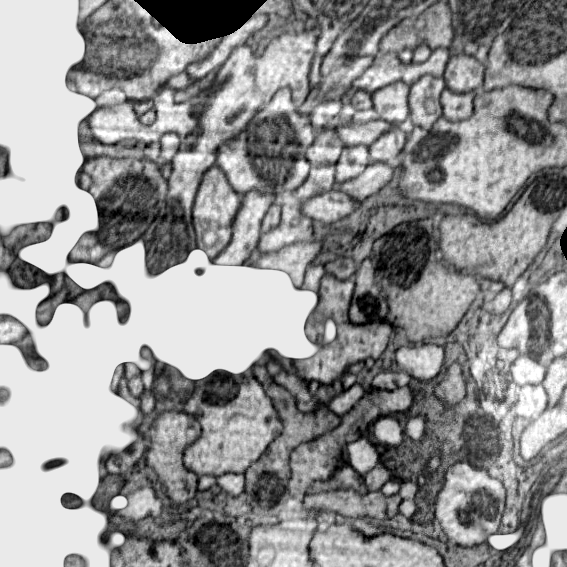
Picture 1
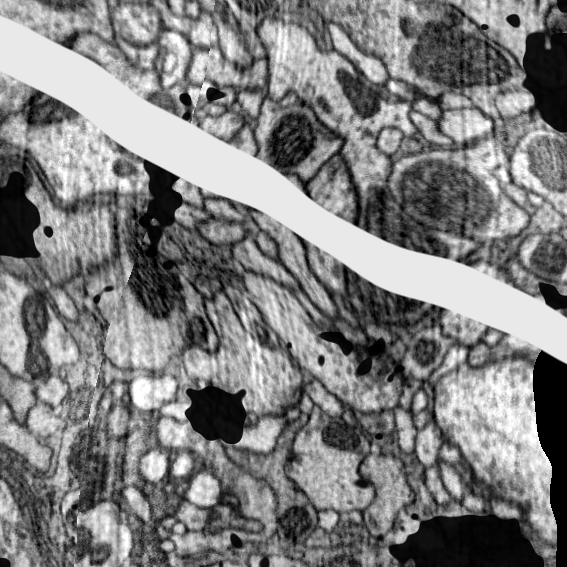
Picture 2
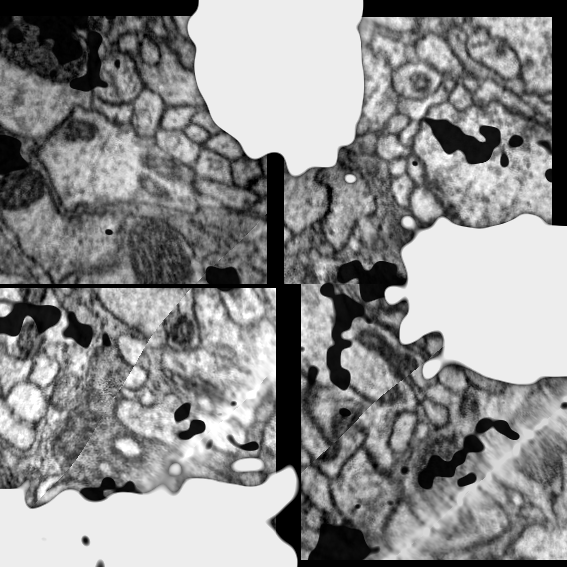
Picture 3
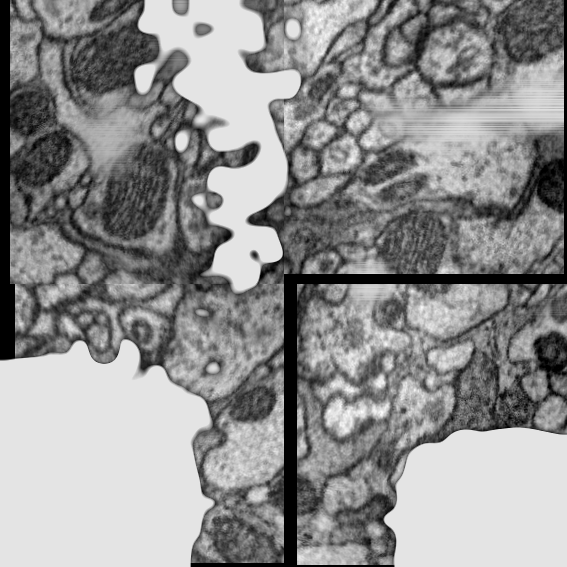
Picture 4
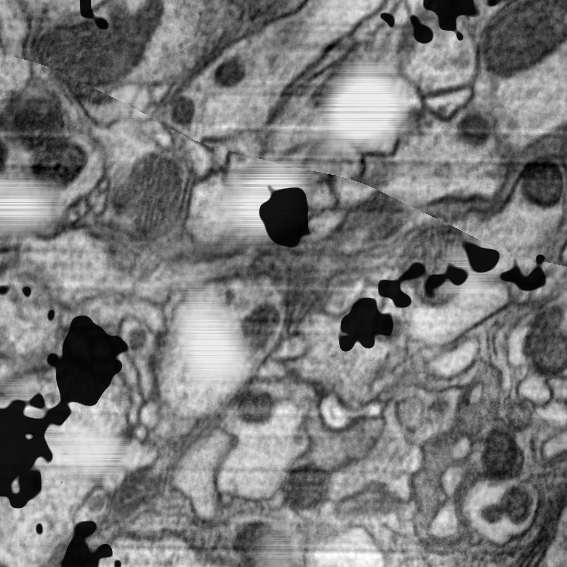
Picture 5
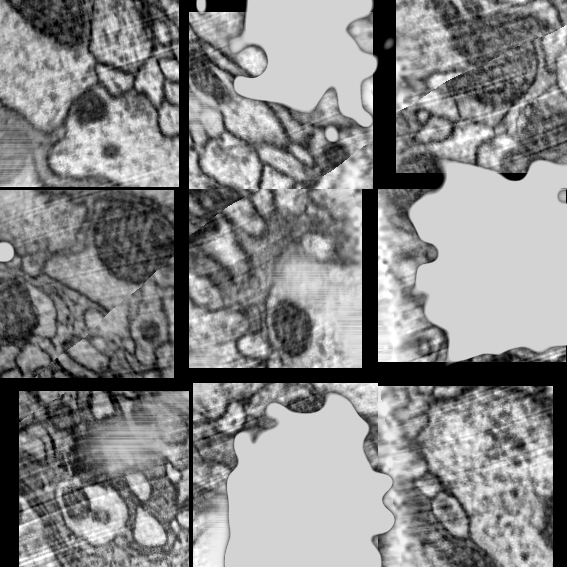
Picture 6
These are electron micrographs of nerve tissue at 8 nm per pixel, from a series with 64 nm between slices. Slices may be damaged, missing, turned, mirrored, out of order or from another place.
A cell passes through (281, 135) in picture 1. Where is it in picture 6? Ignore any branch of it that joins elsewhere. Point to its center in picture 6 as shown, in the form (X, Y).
(338, 151)

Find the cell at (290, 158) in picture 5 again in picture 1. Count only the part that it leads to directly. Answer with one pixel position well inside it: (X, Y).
(351, 134)

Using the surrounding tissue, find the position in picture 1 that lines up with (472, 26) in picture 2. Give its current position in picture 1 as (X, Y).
(98, 15)

